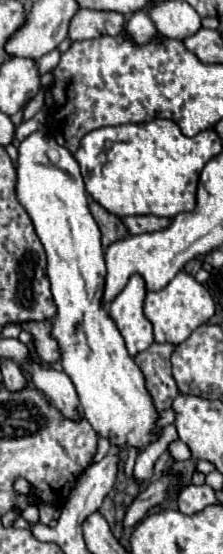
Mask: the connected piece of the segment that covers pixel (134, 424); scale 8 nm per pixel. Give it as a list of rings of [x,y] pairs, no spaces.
[[[32,132],[30,136],[26,136],[20,146],[18,146],[18,162],[16,162],[16,196],[18,196],[18,202],[24,206],[24,210],[28,212],[28,216],[32,218],[32,224],[34,224],[34,230],[38,234],[38,238],[42,240],[44,244],[44,250],[46,250],[46,256],[48,256],[48,278],[50,278],[50,284],[52,284],[52,296],[54,296],[54,304],[56,304],[56,316],[50,320],[52,322],[52,338],[58,342],[58,350],[60,350],[60,362],[62,362],[62,368],[64,372],[68,374],[68,378],[72,380],[76,392],[78,392],[78,398],[80,398],[80,406],[84,410],[84,418],[90,422],[90,426],[96,430],[98,436],[106,436],[110,438],[112,444],[118,444],[122,448],[130,448],[130,446],[138,446],[140,450],[144,450],[152,440],[156,440],[156,434],[152,434],[154,430],[154,420],[158,418],[158,412],[152,404],[152,398],[146,390],[146,384],[144,384],[144,376],[140,372],[140,368],[136,366],[136,362],[132,360],[132,356],[128,354],[126,346],[124,346],[124,338],[120,336],[114,320],[110,318],[110,312],[108,312],[108,306],[102,302],[102,294],[104,294],[104,278],[106,278],[106,264],[104,264],[104,250],[102,250],[102,244],[100,244],[100,230],[98,230],[98,224],[94,222],[90,210],[88,210],[88,194],[86,194],[86,188],[84,188],[84,182],[82,182],[82,176],[80,176],[80,166],[76,162],[76,158],[64,148],[64,146],[58,146],[58,142],[54,142],[54,138],[46,132]]]

